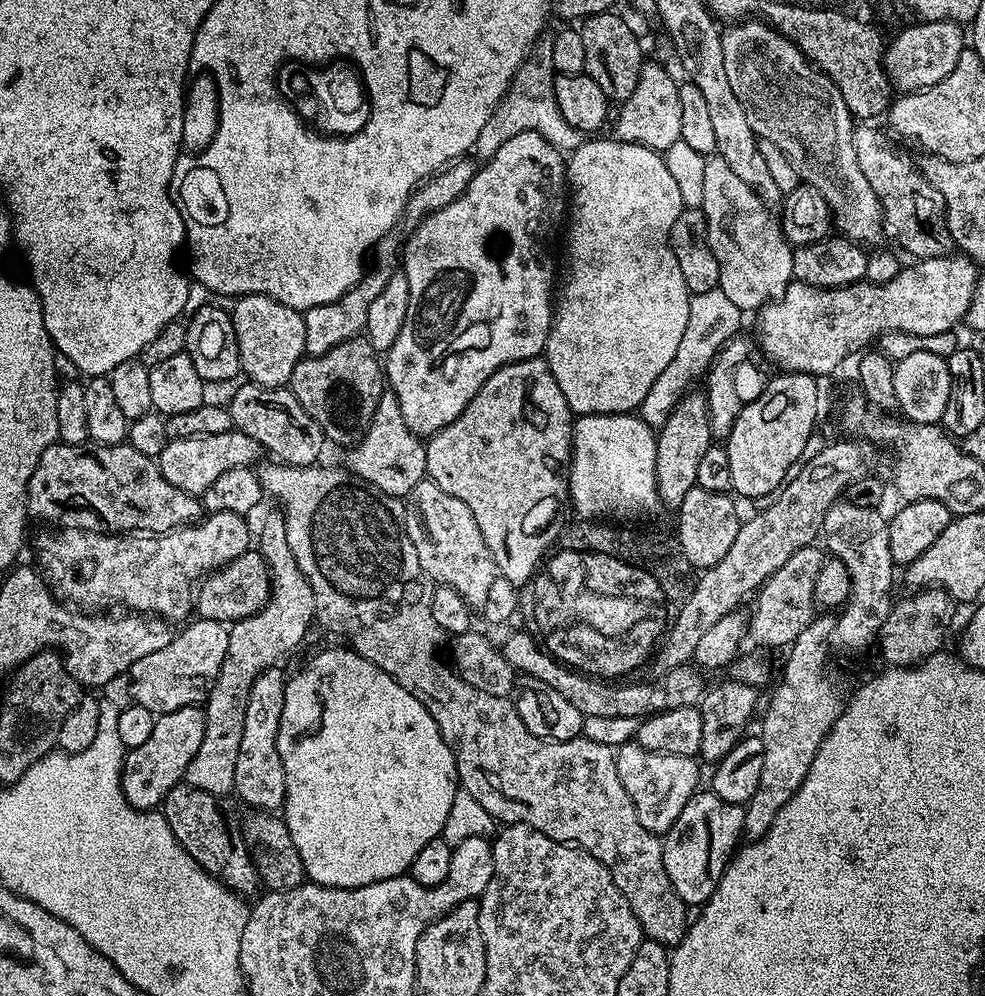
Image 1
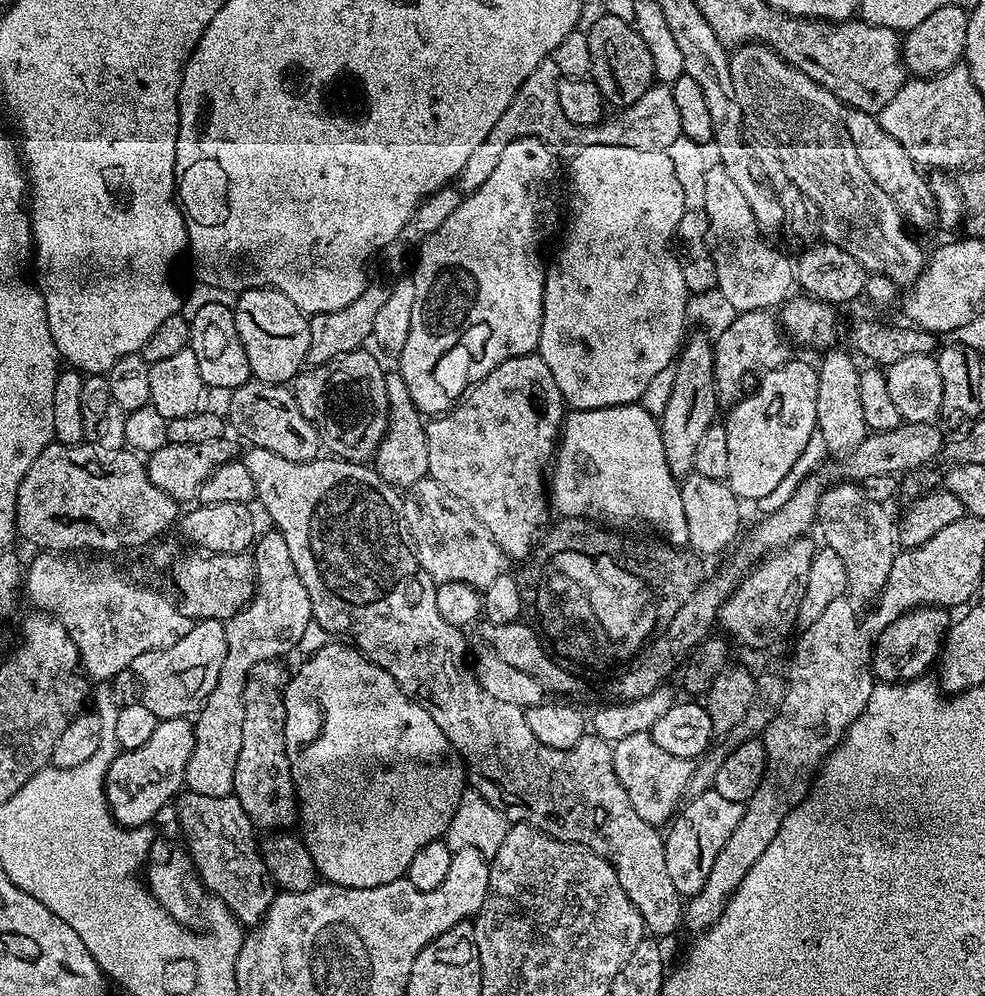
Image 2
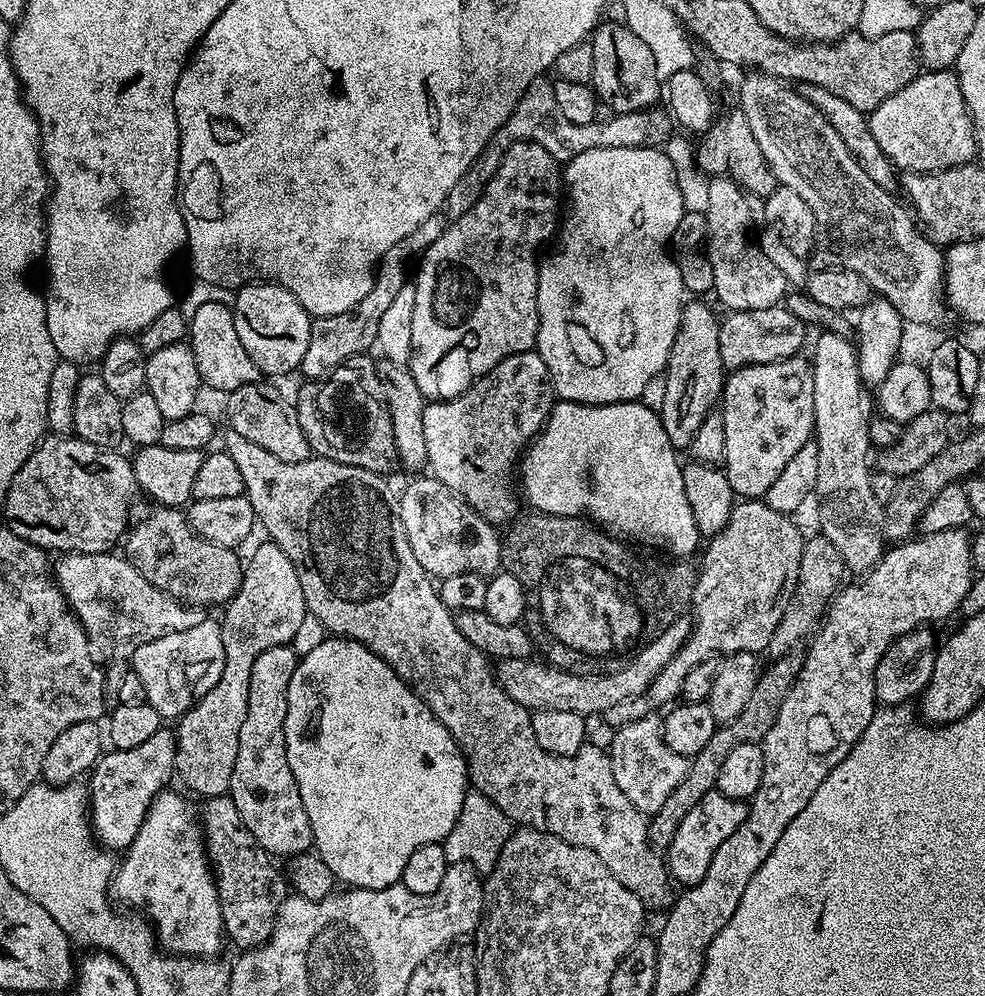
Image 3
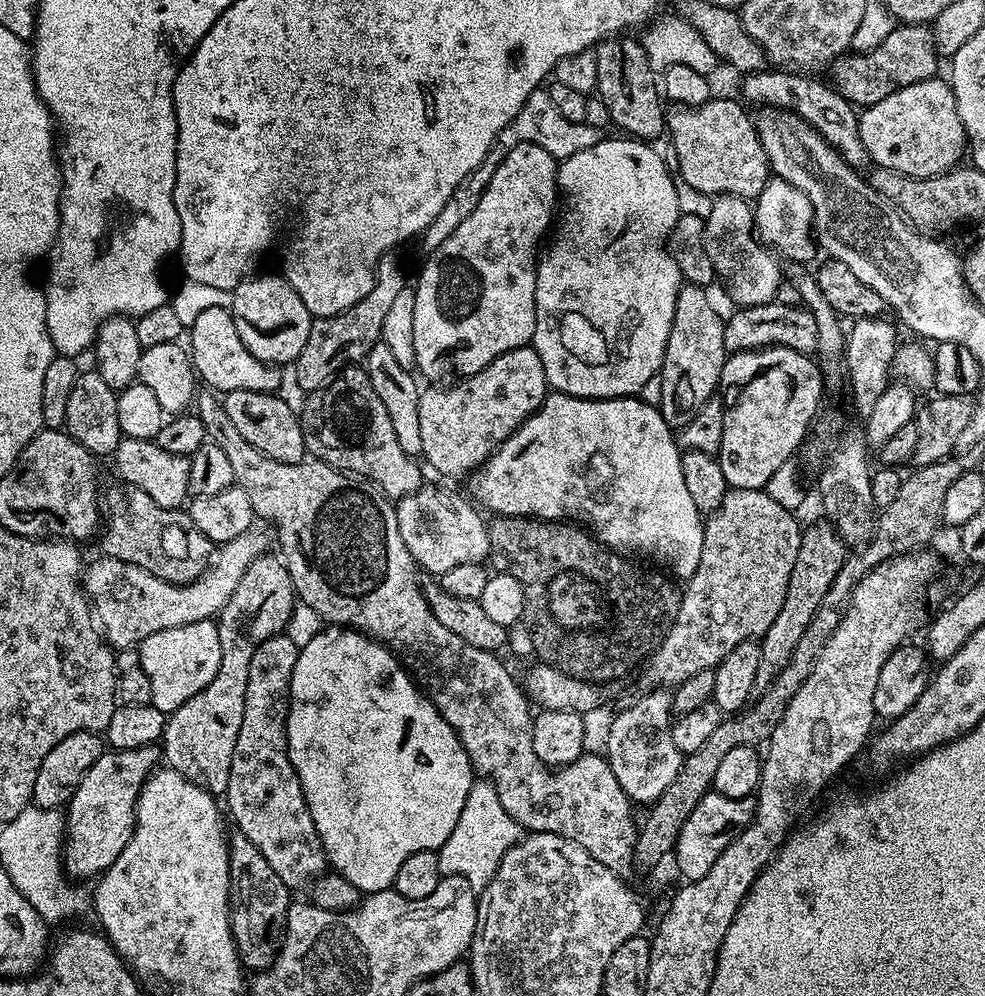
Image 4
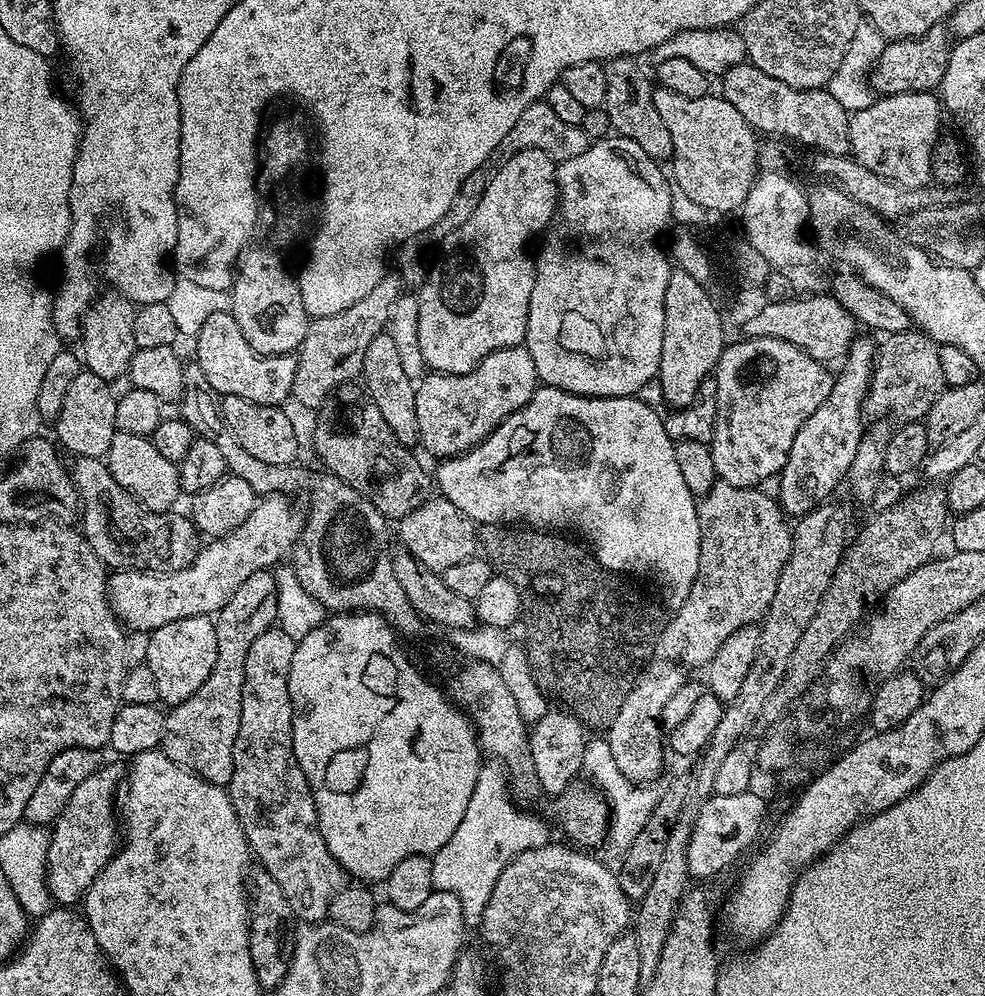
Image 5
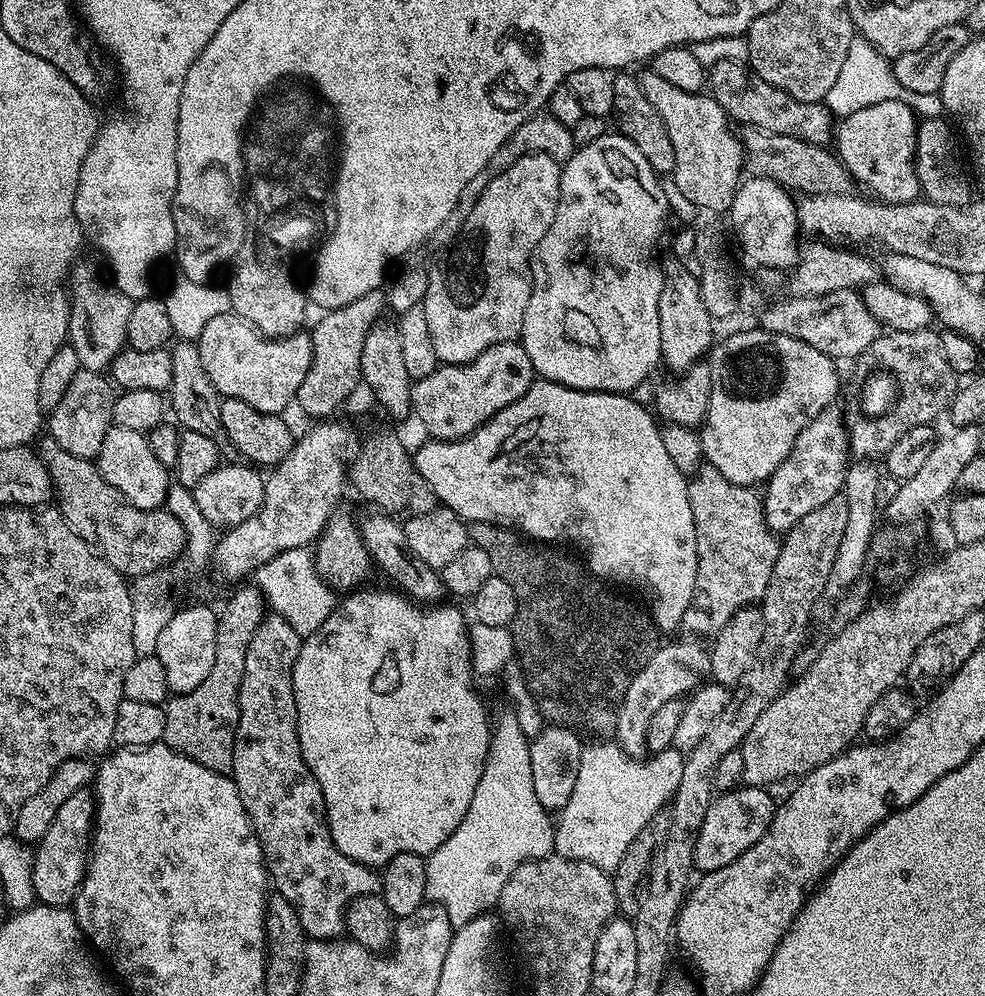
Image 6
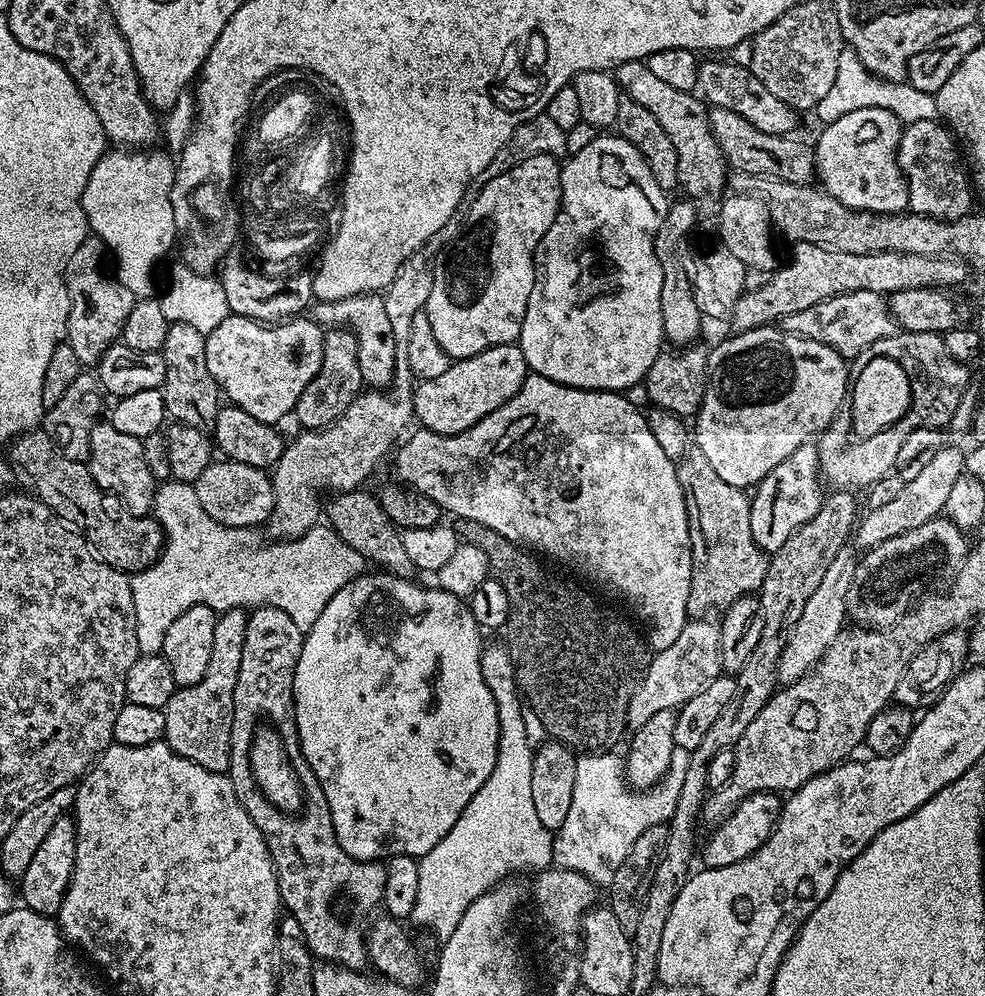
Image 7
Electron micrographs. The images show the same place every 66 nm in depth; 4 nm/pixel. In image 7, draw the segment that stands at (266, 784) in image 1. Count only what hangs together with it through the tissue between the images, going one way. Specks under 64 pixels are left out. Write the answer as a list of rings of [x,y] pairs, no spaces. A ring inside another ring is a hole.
[[[256,606],[248,612],[246,642],[242,642],[242,666],[238,666],[238,682],[234,686],[234,714],[230,734],[232,753],[226,774],[232,780],[234,794],[238,794],[238,802],[242,802],[246,814],[254,818],[254,826],[262,830],[262,838],[270,850],[272,865],[276,869],[281,905],[286,909],[287,915],[293,916],[298,926],[302,926],[302,934],[306,934],[306,942],[313,957],[320,962],[331,962],[345,968],[360,970],[369,963],[361,929],[359,932],[354,925],[343,924],[331,912],[332,896],[345,892],[350,899],[357,900],[360,904],[379,905],[384,898],[386,870],[383,863],[375,860],[355,860],[350,854],[346,854],[346,850],[342,850],[334,834],[334,822],[330,814],[330,806],[326,802],[326,794],[322,794],[322,786],[300,749],[300,739],[296,733],[296,717],[292,715],[292,687],[294,686],[294,670],[298,662],[298,654],[302,654],[304,637],[305,633],[300,632],[298,626],[294,626],[294,622],[290,622],[290,614],[286,614],[286,610],[278,610],[274,606]],[[259,716],[265,716],[272,723],[269,725],[275,726],[274,731],[280,735],[288,761],[292,763],[292,769],[296,771],[298,782],[304,789],[304,803],[299,814],[283,812],[280,808],[275,808],[252,779],[248,752],[252,749],[252,733],[257,727],[256,719]]]

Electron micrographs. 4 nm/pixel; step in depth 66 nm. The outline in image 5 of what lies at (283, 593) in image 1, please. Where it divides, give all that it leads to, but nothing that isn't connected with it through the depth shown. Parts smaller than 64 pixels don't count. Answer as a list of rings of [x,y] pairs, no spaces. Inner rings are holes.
[[[271,571],[250,574],[250,578],[234,590],[230,602],[215,613],[218,658],[214,670],[210,670],[210,678],[206,678],[186,702],[173,704],[167,709],[162,750],[178,762],[178,766],[211,784],[226,786],[234,774],[234,738],[238,738],[238,726],[242,722],[246,654],[250,654],[254,638],[277,623],[277,610],[275,575]]]

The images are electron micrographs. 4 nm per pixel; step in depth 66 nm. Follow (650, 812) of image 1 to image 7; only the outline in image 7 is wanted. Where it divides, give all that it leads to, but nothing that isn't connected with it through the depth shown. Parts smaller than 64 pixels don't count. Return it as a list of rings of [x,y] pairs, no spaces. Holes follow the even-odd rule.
[[[692,618],[684,625],[682,634],[678,634],[677,640],[671,645],[666,646],[666,650],[655,653],[649,659],[643,673],[642,679],[637,683],[634,694],[630,698],[630,706],[628,707],[628,728],[635,730],[646,726],[646,718],[650,718],[653,714],[658,714],[658,710],[663,708],[679,709],[680,705],[685,704],[690,698],[694,698],[694,694],[698,694],[698,690],[702,690],[710,682],[714,682],[714,678],[722,675],[720,666],[720,625],[708,621],[708,618]]]

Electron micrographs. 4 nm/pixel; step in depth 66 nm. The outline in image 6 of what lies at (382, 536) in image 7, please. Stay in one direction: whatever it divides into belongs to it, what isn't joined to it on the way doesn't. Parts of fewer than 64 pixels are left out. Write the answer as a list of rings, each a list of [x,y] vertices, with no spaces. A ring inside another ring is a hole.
[[[368,510],[364,517],[359,517],[360,537],[368,551],[368,556],[393,580],[395,587],[403,595],[424,606],[435,605],[445,599],[444,583],[437,569],[426,566],[422,558],[415,556],[410,550],[410,542],[406,542],[403,523],[389,513],[379,510]]]

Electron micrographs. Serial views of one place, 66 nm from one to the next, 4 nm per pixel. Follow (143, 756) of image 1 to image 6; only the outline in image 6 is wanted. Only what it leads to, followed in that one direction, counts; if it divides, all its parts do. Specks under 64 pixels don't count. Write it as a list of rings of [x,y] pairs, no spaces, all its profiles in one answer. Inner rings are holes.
[[[91,791],[70,794],[58,810],[50,830],[35,845],[32,857],[32,881],[37,901],[46,906],[67,908],[76,899],[80,883],[84,881],[86,849],[90,844],[90,833],[94,827],[97,803]]]

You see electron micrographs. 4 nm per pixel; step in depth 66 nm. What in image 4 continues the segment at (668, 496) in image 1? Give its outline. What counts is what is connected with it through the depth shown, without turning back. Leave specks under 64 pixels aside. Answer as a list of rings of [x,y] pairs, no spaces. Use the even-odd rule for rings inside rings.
[[[685,283],[681,287],[678,298],[674,302],[674,322],[670,326],[670,338],[664,351],[664,361],[658,373],[662,382],[662,398],[658,407],[662,418],[673,430],[686,427],[690,418],[694,418],[694,414],[698,414],[702,405],[711,396],[717,395],[722,378],[722,366],[730,355],[724,341],[725,317],[720,316],[719,310],[712,305],[711,298],[704,292],[707,291],[699,284]]]

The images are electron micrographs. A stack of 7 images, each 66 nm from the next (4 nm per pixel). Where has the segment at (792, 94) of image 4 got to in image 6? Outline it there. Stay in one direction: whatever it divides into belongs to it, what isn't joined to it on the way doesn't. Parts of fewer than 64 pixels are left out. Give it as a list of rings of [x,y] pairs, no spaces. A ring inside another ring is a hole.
[[[718,62],[707,73],[706,84],[710,95],[737,125],[786,134],[811,144],[827,145],[833,139],[834,117],[827,104],[798,102],[798,98],[790,98],[786,90],[778,90],[778,86],[770,86],[770,82],[758,78],[758,74],[748,64]]]

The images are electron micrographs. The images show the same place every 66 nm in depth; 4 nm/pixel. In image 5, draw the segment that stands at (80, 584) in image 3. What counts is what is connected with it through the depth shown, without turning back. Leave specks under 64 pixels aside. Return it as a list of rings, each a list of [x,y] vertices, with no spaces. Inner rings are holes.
[[[268,494],[257,503],[255,510],[234,530],[225,536],[209,539],[206,546],[197,552],[194,562],[181,572],[137,572],[135,570],[116,570],[108,577],[108,605],[114,610],[116,619],[125,629],[134,632],[151,632],[158,626],[166,626],[166,622],[178,622],[182,618],[195,616],[212,616],[220,612],[226,602],[250,578],[250,574],[258,574],[275,569],[280,560],[289,555],[295,548],[300,532],[304,528],[305,513],[300,512],[287,500],[284,494]]]

